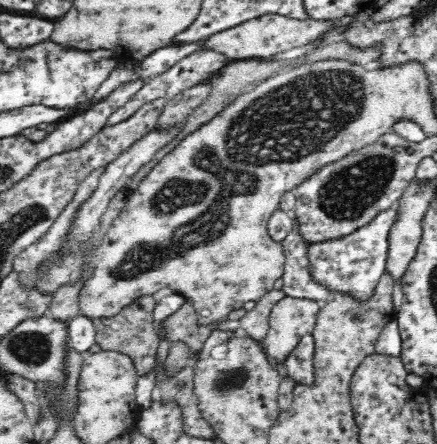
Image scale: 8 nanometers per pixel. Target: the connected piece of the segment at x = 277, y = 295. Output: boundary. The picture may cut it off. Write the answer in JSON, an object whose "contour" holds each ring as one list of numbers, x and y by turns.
{"contour":[[270,290,262,299,255,301,254,309,247,311,236,325,245,331,250,337,258,342,263,342,268,333,268,318,270,317,272,306,285,297,283,290]]}

